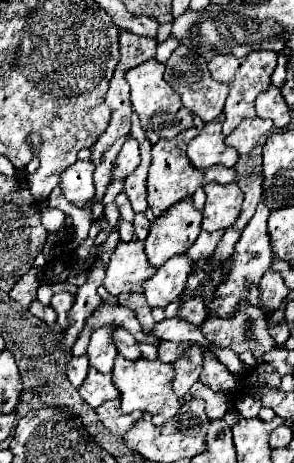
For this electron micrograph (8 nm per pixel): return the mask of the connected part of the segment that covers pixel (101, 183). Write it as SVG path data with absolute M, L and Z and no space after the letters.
M121 137L113 147L109 147L109 151L105 151L105 155L103 155L103 161L95 167L95 189L97 189L95 191L95 203L103 201L105 189L111 183L111 171L115 167L115 159L117 159L123 143L125 143L125 137Z

